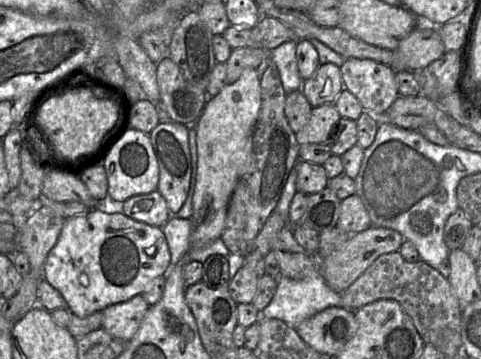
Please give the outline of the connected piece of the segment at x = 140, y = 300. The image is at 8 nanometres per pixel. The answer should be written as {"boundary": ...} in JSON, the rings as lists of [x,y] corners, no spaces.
{"boundary":[[[142,295],[106,307],[102,313],[102,328],[110,335],[129,341],[139,326],[150,305]]]}

